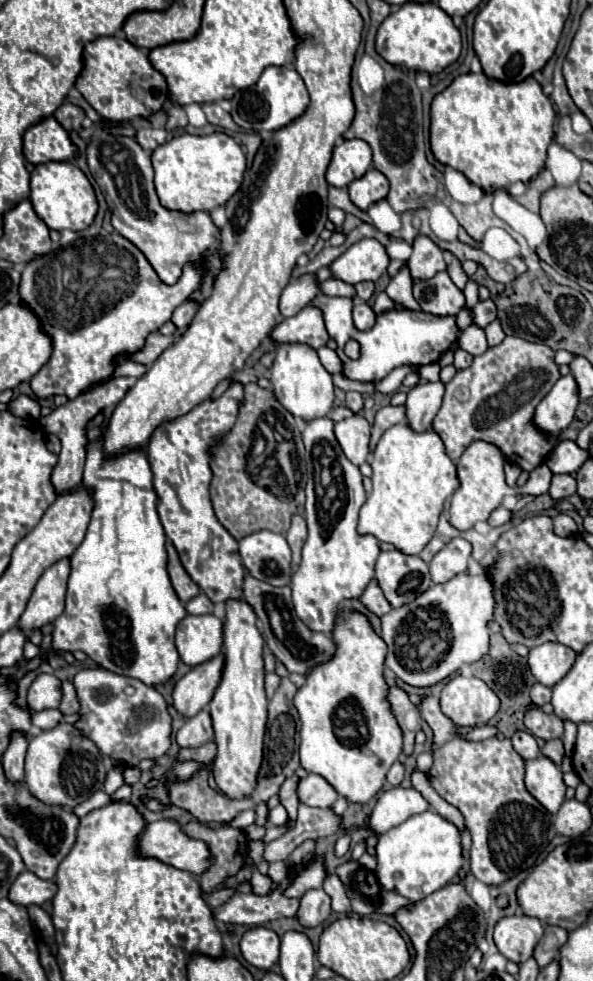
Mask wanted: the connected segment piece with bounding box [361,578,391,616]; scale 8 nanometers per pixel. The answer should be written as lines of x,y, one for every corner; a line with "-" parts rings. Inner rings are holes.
375,578
371,580
371,584
363,590
363,596
361,596
361,602
371,610
375,612
377,616
383,616
391,610
391,604
387,604
387,598
383,596
383,590
379,588
379,584
375,584

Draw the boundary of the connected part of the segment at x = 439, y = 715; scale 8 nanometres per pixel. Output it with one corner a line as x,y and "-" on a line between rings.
429,694
419,702
423,720
433,728
435,748
429,782
435,792
461,810
471,830
471,872
485,884
501,884
535,866
539,854
553,840
553,816
527,792
523,782
525,760
515,752
509,738
467,742
453,736
455,724
441,712
439,700

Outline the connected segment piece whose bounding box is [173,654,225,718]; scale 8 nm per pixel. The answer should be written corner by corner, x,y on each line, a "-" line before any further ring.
219,654
213,660
191,668
175,684
173,706
183,718
195,716
197,712
201,712
209,704
215,688
221,682
223,662
225,662
225,658
223,658
223,654

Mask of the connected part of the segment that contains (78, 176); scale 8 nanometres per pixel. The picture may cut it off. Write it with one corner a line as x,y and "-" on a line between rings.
45,162
37,164
31,172
31,192
29,200
37,216
51,228
51,230
85,230
95,214
97,214
97,198
91,182
87,176
71,162

